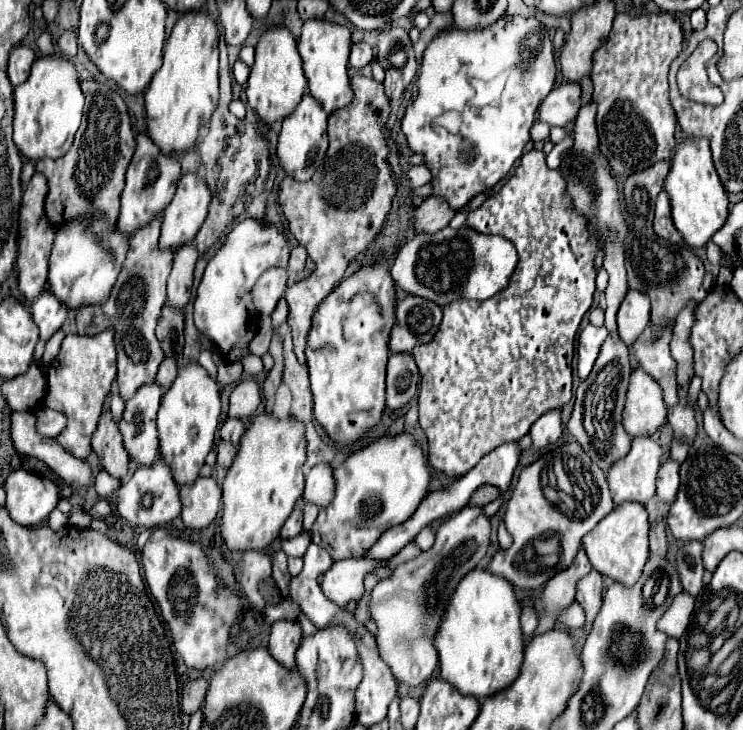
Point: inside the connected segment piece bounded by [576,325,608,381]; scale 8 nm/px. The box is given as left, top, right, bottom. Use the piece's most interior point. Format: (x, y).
(591, 339)

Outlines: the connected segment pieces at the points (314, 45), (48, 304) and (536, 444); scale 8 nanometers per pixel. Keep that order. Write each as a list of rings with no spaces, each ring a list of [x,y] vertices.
[[[308,19],[302,25],[302,35],[298,39],[298,53],[304,61],[304,73],[308,79],[308,89],[326,113],[344,107],[352,101],[352,89],[348,79],[348,55],[350,55],[350,29],[344,25],[330,23],[326,19]]]
[[[44,291],[32,305],[32,319],[40,329],[40,339],[48,341],[52,333],[56,333],[68,317],[68,307],[50,291]]]
[[[550,411],[544,417],[540,417],[532,429],[530,429],[530,437],[532,437],[532,451],[534,453],[542,453],[544,449],[548,449],[548,445],[554,445],[562,435],[562,423],[560,423],[560,411]]]

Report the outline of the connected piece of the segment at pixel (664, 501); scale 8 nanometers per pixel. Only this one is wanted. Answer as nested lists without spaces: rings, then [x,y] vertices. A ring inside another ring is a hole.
[[[666,459],[664,465],[660,467],[658,479],[656,479],[656,497],[660,501],[660,505],[670,507],[672,501],[676,499],[678,493],[678,463],[674,463],[672,459]]]

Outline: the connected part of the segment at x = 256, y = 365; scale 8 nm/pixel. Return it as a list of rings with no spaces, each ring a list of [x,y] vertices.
[[[246,355],[244,359],[242,359],[242,367],[244,367],[244,373],[246,375],[258,375],[258,373],[262,373],[262,361],[260,361],[260,357],[256,357],[256,355]]]

